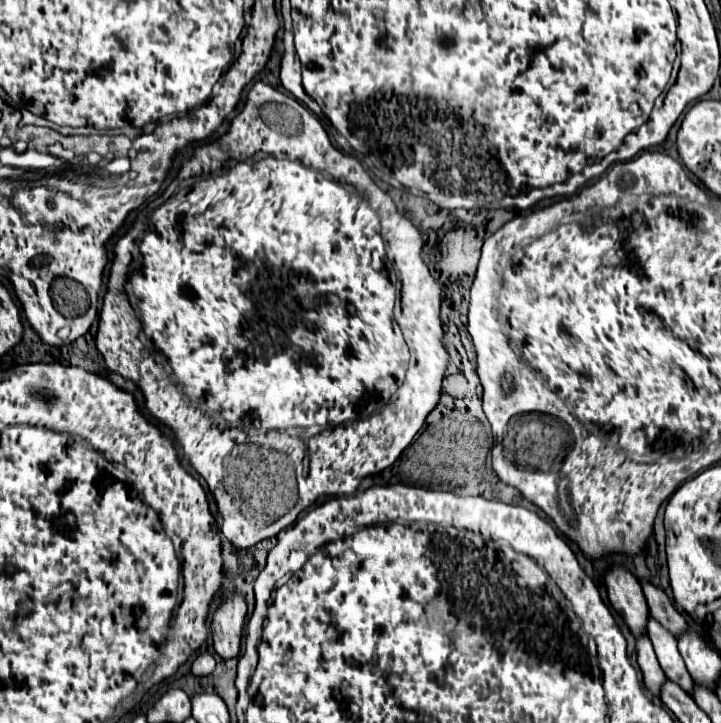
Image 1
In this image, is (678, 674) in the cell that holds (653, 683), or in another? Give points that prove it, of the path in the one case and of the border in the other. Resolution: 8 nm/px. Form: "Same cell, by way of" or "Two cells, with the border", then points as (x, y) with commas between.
Two cells, with the border (647, 635), (650, 642), (652, 642), (654, 652), (658, 657), (658, 662), (667, 680)

